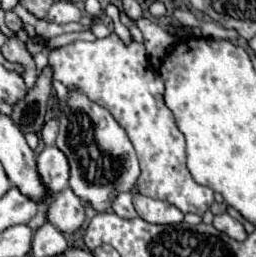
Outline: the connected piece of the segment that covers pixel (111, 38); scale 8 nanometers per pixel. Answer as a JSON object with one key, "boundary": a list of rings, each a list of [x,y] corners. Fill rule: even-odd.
{"boundary":[[[112,31],[104,39],[76,41],[50,51],[50,65],[54,79],[60,79],[68,89],[82,91],[90,101],[108,109],[110,115],[128,133],[140,161],[142,175],[138,179],[138,191],[146,197],[168,201],[182,213],[202,215],[214,203],[214,191],[198,185],[186,167],[186,143],[184,135],[172,119],[172,111],[164,107],[164,83],[150,67],[146,49],[138,41],[128,45]]]}

